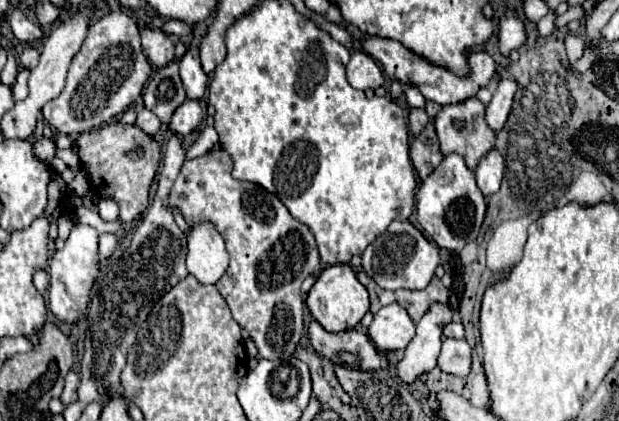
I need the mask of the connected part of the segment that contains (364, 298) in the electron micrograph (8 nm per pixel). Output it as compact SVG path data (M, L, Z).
M333 265L333 267L323 269L321 275L317 277L313 289L309 291L307 307L311 315L323 325L323 329L339 333L339 331L353 329L355 325L359 325L363 315L369 311L369 293L359 283L359 279L355 277L349 265Z

